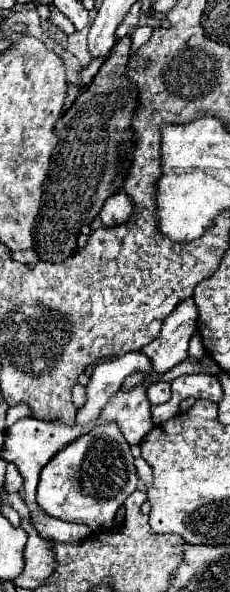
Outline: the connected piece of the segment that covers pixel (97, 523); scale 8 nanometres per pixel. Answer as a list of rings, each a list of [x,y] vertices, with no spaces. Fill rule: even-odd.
[[[111,421],[77,437],[51,457],[51,461],[41,469],[37,503],[51,517],[71,523],[87,523],[93,531],[111,529],[117,509],[135,487],[135,459],[129,443],[119,431],[119,425]]]

